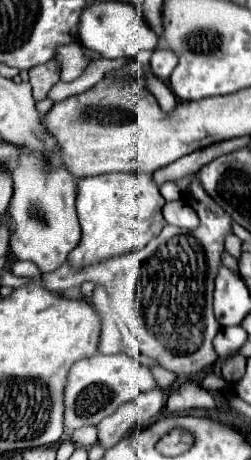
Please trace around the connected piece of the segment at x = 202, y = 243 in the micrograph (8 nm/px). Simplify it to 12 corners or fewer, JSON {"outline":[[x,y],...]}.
{"outline":[[197,176],[201,224],[43,274],[101,282],[115,316],[181,378],[219,358],[213,286],[231,216]]}

